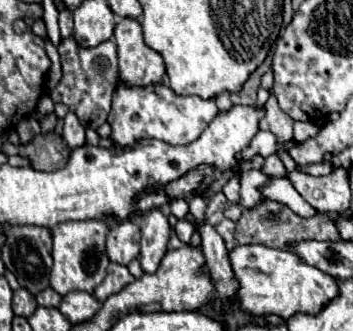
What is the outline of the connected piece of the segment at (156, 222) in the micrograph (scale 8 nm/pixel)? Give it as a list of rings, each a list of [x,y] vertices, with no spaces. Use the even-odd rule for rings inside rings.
[[[151,209],[141,221],[141,253],[139,261],[145,273],[155,273],[163,255],[167,253],[167,241],[171,237],[171,225],[159,209]]]

